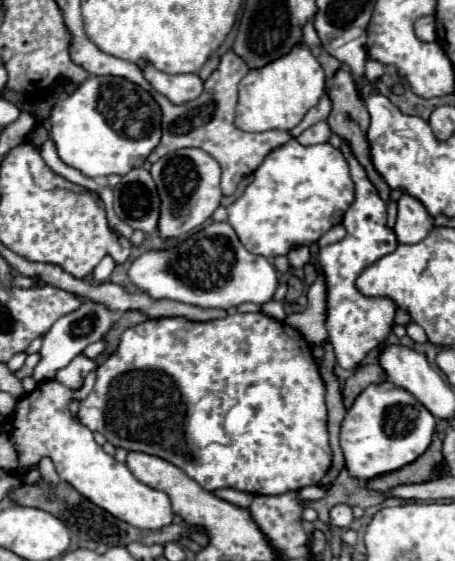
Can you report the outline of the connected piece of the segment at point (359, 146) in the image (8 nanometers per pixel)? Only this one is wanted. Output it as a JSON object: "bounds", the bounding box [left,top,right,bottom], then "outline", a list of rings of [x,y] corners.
{"bounds":[328,69,390,203],"outline":[[[340,69],[334,79],[332,79],[334,87],[330,87],[330,99],[332,99],[332,113],[328,117],[328,125],[332,129],[332,133],[336,133],[340,139],[346,139],[350,141],[350,147],[354,151],[354,155],[358,155],[358,161],[366,167],[366,173],[370,175],[370,181],[378,187],[378,193],[382,195],[382,199],[388,203],[390,199],[390,187],[386,185],[386,181],[380,177],[380,173],[374,169],[372,165],[372,159],[370,159],[370,145],[368,145],[368,139],[366,139],[366,131],[368,131],[368,125],[370,125],[370,113],[366,109],[366,103],[360,95],[360,91],[356,89],[356,83],[352,79],[352,73],[348,69]]]}

